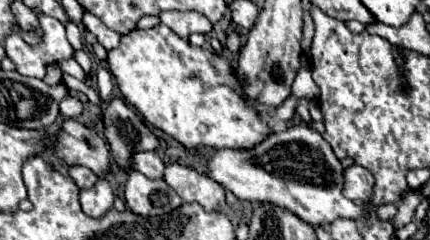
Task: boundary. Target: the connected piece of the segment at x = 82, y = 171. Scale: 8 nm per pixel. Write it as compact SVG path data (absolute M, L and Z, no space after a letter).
M68 166L68 174L76 182L78 188L92 188L98 180L98 176L90 168L84 168L84 166Z

